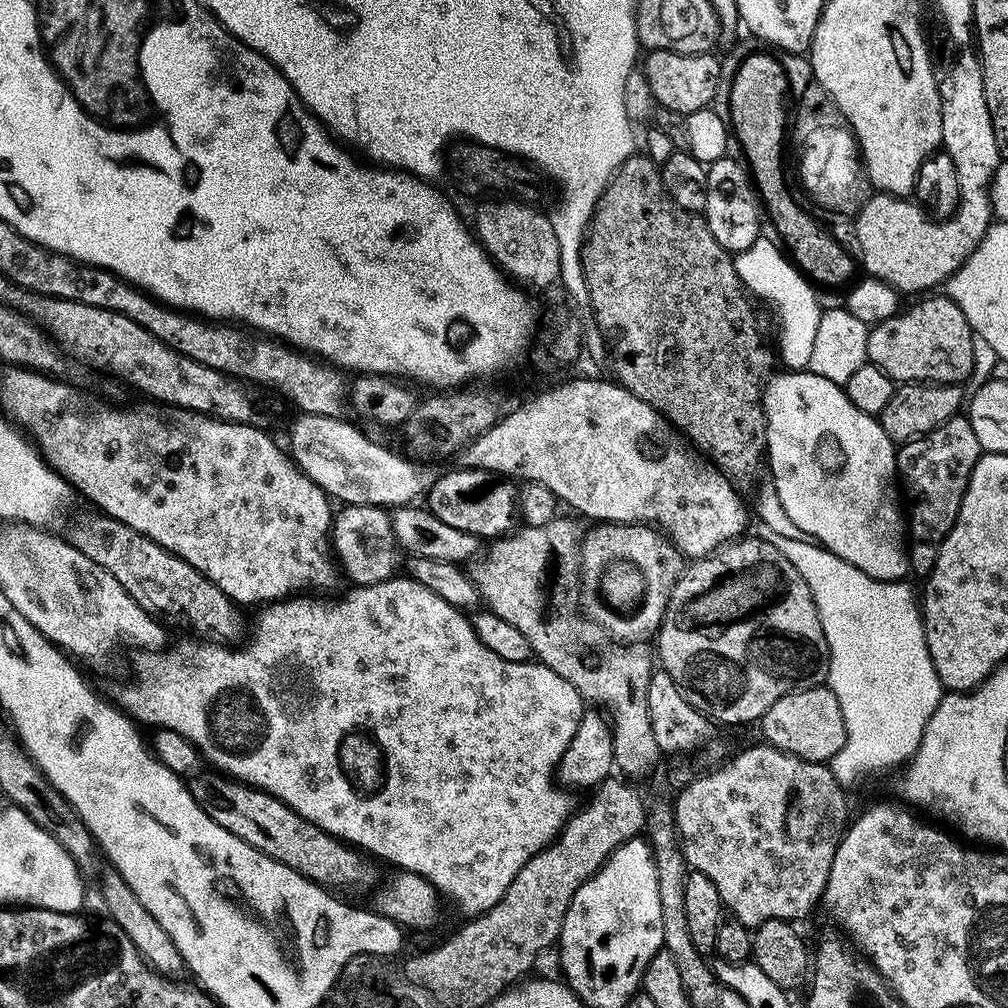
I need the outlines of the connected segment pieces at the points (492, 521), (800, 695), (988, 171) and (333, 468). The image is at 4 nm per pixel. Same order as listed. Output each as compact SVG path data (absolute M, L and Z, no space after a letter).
M459 467L442 475L432 486L429 494L427 491L426 506L436 518L442 518L442 522L457 527L458 530L465 530L475 536L486 540L497 539L507 535L514 527L514 520L518 518L518 492L504 480L498 480L495 473L483 471L480 468Z
M821 686L819 688L807 688L786 694L766 710L766 714L758 721L758 728L764 731L764 736L769 745L778 750L782 750L791 756L797 756L800 760L809 760L815 764L830 762L838 750L848 741L846 734L846 722L842 718L842 706L831 688Z
M975 55L960 56L952 60L945 70L944 76L939 77L940 105L942 106L942 126L944 127L943 151L954 158L954 166L958 166L958 182L960 183L960 204L953 216L946 220L938 220L928 215L923 208L913 206L908 208L908 200L903 196L891 194L869 195L860 211L855 213L856 244L860 247L858 260L864 263L869 277L886 282L901 294L907 292L924 292L936 290L956 273L961 266L974 254L974 250L988 233L988 227L994 223L992 211L992 175L1002 163L1000 147L994 134L994 126L990 118L990 110L986 106L986 94L982 86L982 70L979 59Z
M297 415L292 424L292 433L288 440L292 443L290 455L296 465L303 470L318 487L333 501L341 505L350 504L379 504L385 510L395 510L401 506L411 505L421 499L420 476L416 468L408 460L403 460L396 452L383 448L376 440L371 440L364 432L359 432L347 419L326 418L325 416Z

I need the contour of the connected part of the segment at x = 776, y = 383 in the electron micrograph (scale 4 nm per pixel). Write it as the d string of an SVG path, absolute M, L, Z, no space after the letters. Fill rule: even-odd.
M780 370L764 386L764 420L768 424L766 468L772 471L773 477L771 476L770 483L776 488L778 498L790 516L791 522L794 522L794 525L798 526L798 529L802 530L808 538L818 542L821 548L828 548L838 558L842 558L853 564L858 570L862 570L862 574L870 574L870 578L875 580L903 581L904 575L909 575L910 572L908 563L910 540L906 535L906 512L902 507L902 492L898 487L896 471L898 448L882 430L879 419L858 410L858 406L854 406L854 402L850 402L850 398L845 394L841 385L827 381L826 378L819 377L818 374L809 370Z

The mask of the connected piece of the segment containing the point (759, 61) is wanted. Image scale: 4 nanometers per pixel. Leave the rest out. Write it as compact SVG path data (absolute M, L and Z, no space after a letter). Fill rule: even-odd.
M753 51L738 66L736 77L732 83L732 93L730 94L730 110L732 111L730 132L734 137L735 143L737 140L737 142L740 143L741 150L744 151L742 160L748 169L749 176L752 177L753 186L756 187L756 194L760 198L763 215L774 226L774 230L778 230L780 244L786 249L787 255L790 257L792 263L808 277L809 281L815 282L817 285L844 283L844 285L847 285L849 281L853 279L853 253L851 256L851 254L848 253L847 250L795 200L794 197L792 197L792 192L788 189L788 180L784 177L784 140L786 144L786 124L784 128L784 92L787 93L788 91L788 79L782 70L779 59L777 59L775 55L772 57L767 56L764 52Z

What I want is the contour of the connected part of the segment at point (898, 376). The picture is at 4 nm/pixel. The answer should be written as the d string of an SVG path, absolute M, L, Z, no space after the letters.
M932 294L924 299L928 298L913 308L905 307L880 324L871 325L867 359L893 382L963 385L976 364L977 337L970 322L966 322L966 314L948 295Z

